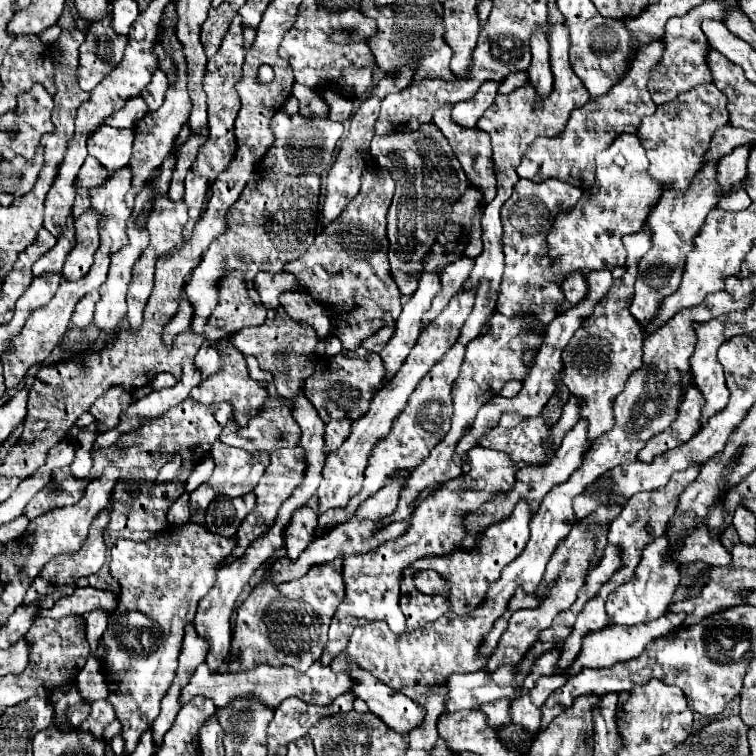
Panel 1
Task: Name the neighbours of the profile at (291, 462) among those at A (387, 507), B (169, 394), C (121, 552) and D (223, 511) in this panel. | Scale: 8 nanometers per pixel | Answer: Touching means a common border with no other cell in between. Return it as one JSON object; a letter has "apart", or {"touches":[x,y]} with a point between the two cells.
{"A":"apart","B":"apart","C":{"touches":[233,548]},"D":{"touches":[248,512]}}

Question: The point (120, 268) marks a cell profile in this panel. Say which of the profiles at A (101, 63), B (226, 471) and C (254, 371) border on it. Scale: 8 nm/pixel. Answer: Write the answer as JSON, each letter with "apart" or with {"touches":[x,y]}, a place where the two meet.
{"A":"apart","B":"apart","C":"apart"}

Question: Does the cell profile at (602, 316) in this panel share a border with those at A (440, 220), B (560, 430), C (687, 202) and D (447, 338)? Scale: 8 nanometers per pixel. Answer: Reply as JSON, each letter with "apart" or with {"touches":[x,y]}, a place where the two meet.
{"A":"apart","B":{"touches":[579,405]},"C":{"touches":[637,277]},"D":"apart"}

